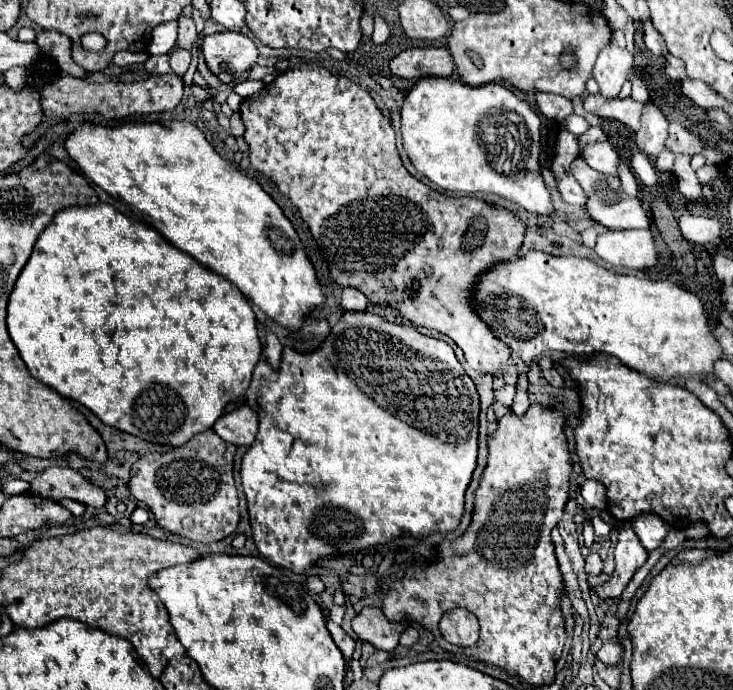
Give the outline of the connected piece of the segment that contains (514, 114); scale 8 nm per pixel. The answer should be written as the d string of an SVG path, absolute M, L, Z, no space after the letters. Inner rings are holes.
M422 78L414 84L414 88L408 92L402 104L400 130L412 166L436 186L462 194L498 194L532 214L554 214L552 196L540 172L540 118L528 106L526 100L520 100L508 88L500 84L484 84L480 88L472 88L452 78Z

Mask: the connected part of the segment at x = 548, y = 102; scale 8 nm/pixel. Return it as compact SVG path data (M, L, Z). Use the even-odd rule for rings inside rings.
M538 92L538 94L536 94L536 102L538 102L540 112L542 112L546 118L554 118L554 120L558 120L558 122L562 122L562 120L566 120L570 114L574 114L572 102L566 100L564 96L554 96L554 94Z

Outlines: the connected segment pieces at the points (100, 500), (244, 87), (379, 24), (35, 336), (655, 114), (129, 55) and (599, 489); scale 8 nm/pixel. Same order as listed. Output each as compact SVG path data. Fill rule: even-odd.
M50 466L44 472L40 472L30 484L36 494L52 498L56 502L62 498L70 498L94 508L102 508L106 504L104 488L92 484L72 468Z
M247 79L242 83L238 83L234 86L233 90L235 93L240 95L243 99L246 99L256 93L258 93L262 88L264 88L264 84L260 80L250 80Z
M376 14L376 16L374 16L374 34L372 34L372 40L374 40L376 44L384 44L388 38L390 38L390 28L388 28L386 20Z
M96 204L96 206L80 206L80 208L64 208L60 210L50 226L40 234L40 238L34 244L32 256L22 268L14 290L8 300L8 316L6 316L8 334L18 348L24 364L28 366L28 372L54 388L58 394L62 394L68 400L76 400L88 410L92 410L104 424L118 428L128 434L136 434L142 440L156 442L156 444L168 444L168 446L182 446L192 436L210 430L214 422L220 418L226 404L230 404L236 398L242 398L250 380L254 366L260 358L262 346L256 332L256 316L248 304L248 300L242 296L242 292L232 286L226 278L220 274L208 270L206 266L192 260L188 254L180 252L172 244L168 244L154 228L124 216L110 204Z
M646 104L642 114L642 128L636 134L638 148L650 158L656 158L664 150L666 136L668 136L668 120L664 118L658 106Z
M124 50L116 53L112 62L118 66L124 67L132 64L144 63L150 56L151 54L149 52L138 53Z
M586 480L580 488L580 494L584 498L584 502L590 506L590 508L596 508L596 510L602 510L604 504L606 504L606 490L600 482L596 480Z

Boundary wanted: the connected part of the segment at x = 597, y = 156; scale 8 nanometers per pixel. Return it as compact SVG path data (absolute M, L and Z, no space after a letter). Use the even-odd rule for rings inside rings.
M596 144L596 146L588 146L586 150L580 150L580 156L588 162L588 166L592 166L594 170L606 174L606 176L616 176L618 178L618 152L608 144Z

